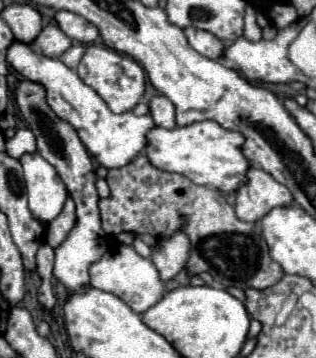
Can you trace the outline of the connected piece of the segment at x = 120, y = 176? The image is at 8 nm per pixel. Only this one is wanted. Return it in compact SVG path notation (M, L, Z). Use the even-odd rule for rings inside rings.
M145 152L137 154L129 164L121 168L111 168L107 174L107 184L111 188L111 196L105 200L99 200L101 210L101 224L103 230L109 236L115 236L119 232L133 232L133 234L147 234L147 232L159 232L159 238L171 238L175 232L185 232L191 240L191 254L185 266L185 272L189 276L209 272L213 278L217 278L225 288L237 286L237 288L269 288L273 286L281 276L283 270L277 262L271 260L267 252L265 240L261 240L261 224L255 222L243 222L235 216L233 206L227 204L225 196L217 188L209 186L195 186L189 178L181 174L161 172L153 168L145 156Z

